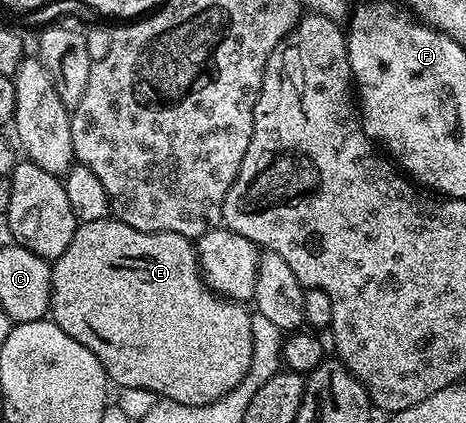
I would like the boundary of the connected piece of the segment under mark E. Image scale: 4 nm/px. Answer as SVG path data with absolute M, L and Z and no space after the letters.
M113 218L81 222L72 242L68 242L68 250L53 261L50 273L49 315L54 324L68 338L76 338L80 346L88 346L100 358L109 383L118 384L119 389L139 387L185 406L204 406L236 387L249 372L251 309L245 303L219 296L206 283L191 237L175 232L141 232Z

